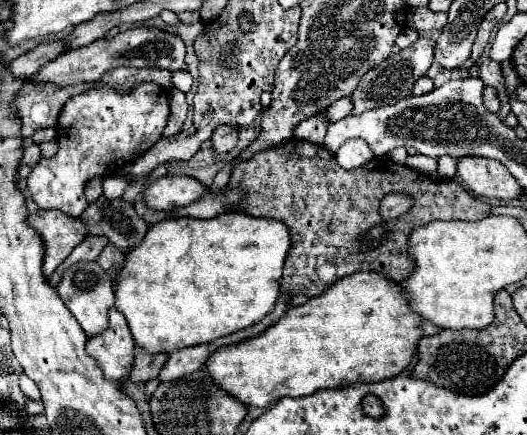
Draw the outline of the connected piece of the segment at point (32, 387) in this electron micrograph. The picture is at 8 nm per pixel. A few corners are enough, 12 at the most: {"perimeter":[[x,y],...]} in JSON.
{"perimeter":[[20,374],[20,388],[30,400],[40,402],[40,392],[30,378]]}

